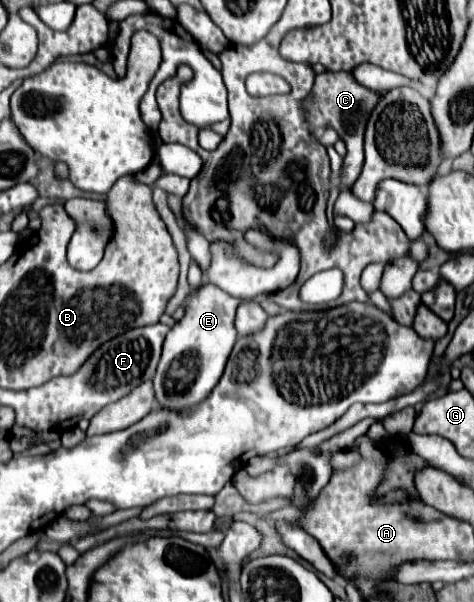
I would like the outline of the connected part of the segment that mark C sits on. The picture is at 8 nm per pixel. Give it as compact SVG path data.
M323 72L317 74L315 84L313 84L313 98L305 100L303 106L307 110L307 122L311 132L315 134L317 128L333 126L339 134L339 138L347 144L347 154L343 158L341 166L341 184L339 190L349 190L357 176L361 174L363 166L363 132L365 132L365 122L367 116L371 114L371 108L375 106L375 100L379 98L375 92L363 88L351 72Z

